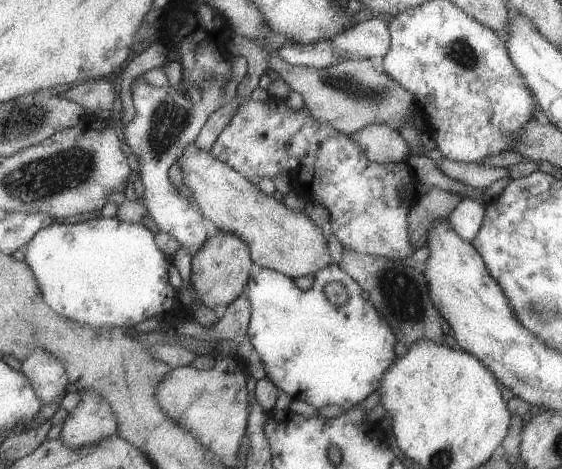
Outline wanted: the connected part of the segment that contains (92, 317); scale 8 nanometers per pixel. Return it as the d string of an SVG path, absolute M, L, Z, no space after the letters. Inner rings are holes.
M93 218L89 222L79 222L75 226L57 226L43 228L29 244L27 244L27 260L25 260L39 284L45 302L55 314L61 314L75 322L85 322L91 326L129 326L135 330L139 324L147 324L153 318L165 314L177 300L175 290L169 282L169 268L175 266L173 258L163 252L157 242L157 234L153 234L145 224L125 222L121 218Z

